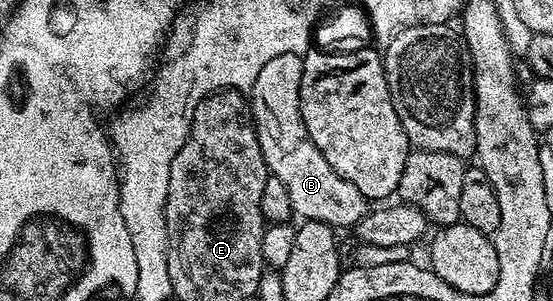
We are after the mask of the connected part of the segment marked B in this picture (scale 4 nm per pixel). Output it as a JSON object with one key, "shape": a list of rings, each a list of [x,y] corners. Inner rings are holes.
{"shape":[[[280,53],[280,57],[272,57],[272,61],[260,69],[254,86],[248,91],[250,118],[254,121],[266,167],[273,178],[284,181],[284,189],[288,189],[288,198],[292,200],[294,215],[302,221],[326,223],[335,229],[350,229],[372,207],[360,189],[352,185],[352,181],[344,181],[344,177],[340,177],[336,169],[324,161],[324,153],[320,153],[312,137],[308,137],[308,129],[300,113],[302,61],[301,55]]]}

